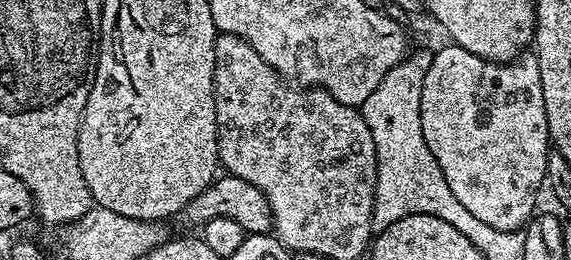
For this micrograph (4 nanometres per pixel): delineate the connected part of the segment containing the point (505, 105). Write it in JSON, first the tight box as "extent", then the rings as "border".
{"extent":[420,43,552,231],"border":[[[446,43],[442,50],[437,50],[432,59],[432,67],[428,67],[428,75],[422,80],[420,95],[420,127],[424,131],[424,143],[428,143],[428,151],[440,163],[444,171],[444,179],[448,179],[448,187],[452,187],[452,195],[460,199],[460,204],[471,214],[480,219],[480,223],[488,223],[488,227],[496,227],[500,231],[518,231],[535,216],[534,204],[538,201],[538,192],[544,189],[548,155],[552,152],[552,142],[548,131],[548,115],[544,111],[544,91],[540,83],[540,67],[538,58],[533,52],[526,51],[505,63],[489,61],[480,55],[472,55],[472,51],[464,51],[464,47]]]}

